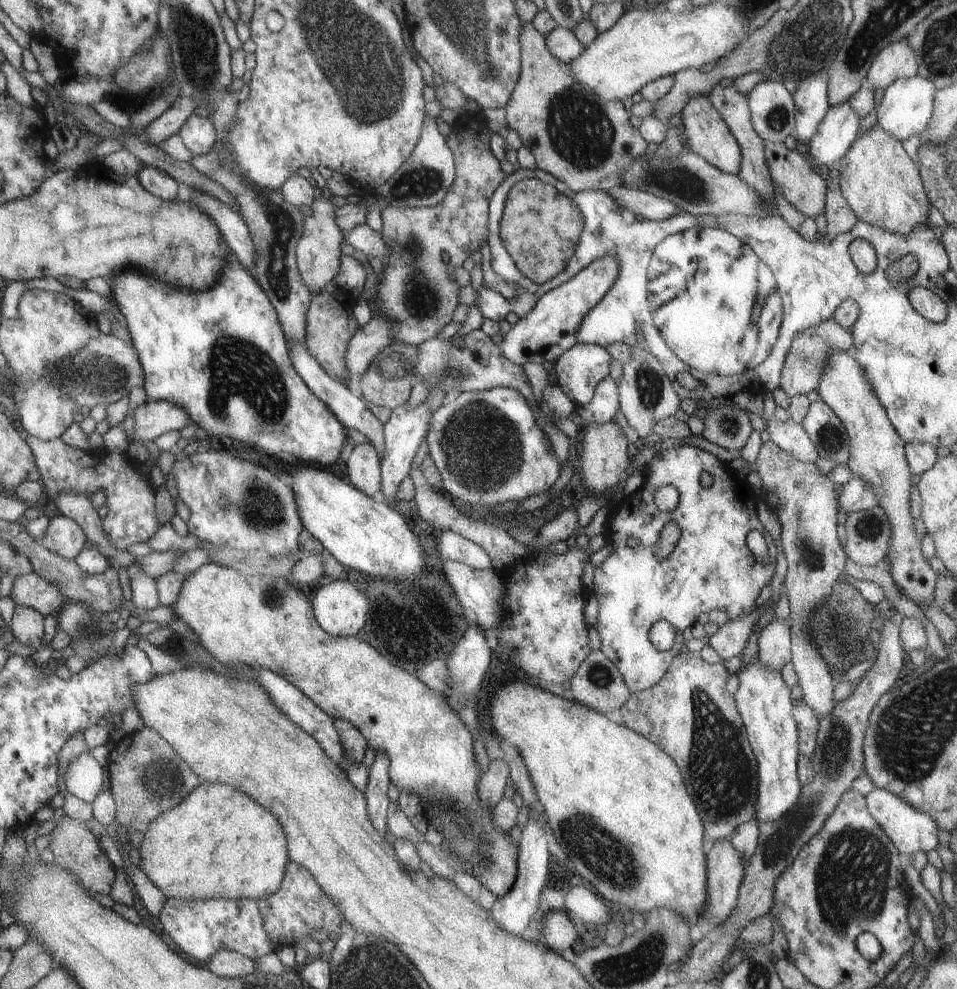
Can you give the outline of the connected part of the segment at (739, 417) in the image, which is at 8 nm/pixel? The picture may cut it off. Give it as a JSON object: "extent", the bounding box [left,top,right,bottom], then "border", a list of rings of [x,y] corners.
{"extent":[702,401,752,450],"border":[[[733,401],[729,406],[708,409],[709,416],[704,419],[702,435],[722,448],[741,450],[752,432],[750,418],[745,411]]]}

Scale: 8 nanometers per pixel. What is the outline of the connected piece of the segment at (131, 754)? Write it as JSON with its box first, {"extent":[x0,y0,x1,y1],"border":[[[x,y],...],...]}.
{"extent":[108,727,201,833],"border":[[[144,727],[132,734],[126,734],[110,753],[108,762],[111,791],[118,801],[117,820],[121,825],[130,824],[145,833],[155,818],[171,808],[177,807],[201,782],[192,768],[174,752],[174,747],[155,730]]]}

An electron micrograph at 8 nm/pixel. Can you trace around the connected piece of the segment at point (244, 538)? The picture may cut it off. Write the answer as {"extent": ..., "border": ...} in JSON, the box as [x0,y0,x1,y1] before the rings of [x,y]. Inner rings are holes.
{"extent":[173,450,302,556],"border":[[[202,450],[188,455],[184,460],[175,458],[173,464],[176,486],[179,497],[189,506],[188,530],[200,541],[213,545],[226,545],[241,551],[264,549],[267,556],[288,556],[297,553],[298,534],[302,530],[302,519],[294,491],[288,486],[284,477],[272,474],[272,470],[260,464],[252,464],[241,457],[234,457],[225,450]],[[226,496],[230,504],[226,508],[218,505],[218,500]]]}

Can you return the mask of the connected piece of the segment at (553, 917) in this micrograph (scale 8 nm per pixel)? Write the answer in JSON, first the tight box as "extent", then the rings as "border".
{"extent":[541,910,576,954],"border":[[[557,910],[548,911],[543,918],[541,934],[544,936],[545,946],[561,954],[563,950],[570,948],[576,940],[574,924],[566,916],[566,912]]]}

